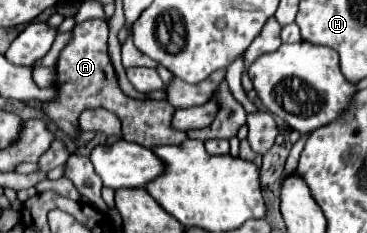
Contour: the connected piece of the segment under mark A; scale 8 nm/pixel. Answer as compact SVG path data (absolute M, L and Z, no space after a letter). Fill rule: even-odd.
M87 19L83 23L77 23L73 29L73 39L67 43L67 47L61 51L57 61L57 81L61 87L59 97L53 103L39 103L29 101L31 105L43 109L51 121L59 125L61 131L75 135L79 127L79 115L83 109L95 109L103 107L113 111L117 117L121 117L121 129L123 139L139 143L143 147L157 147L157 145L177 145L187 139L183 131L177 131L171 127L173 111L175 107L167 101L135 101L127 97L119 87L115 85L115 71L107 55L107 35L109 27L103 19Z

